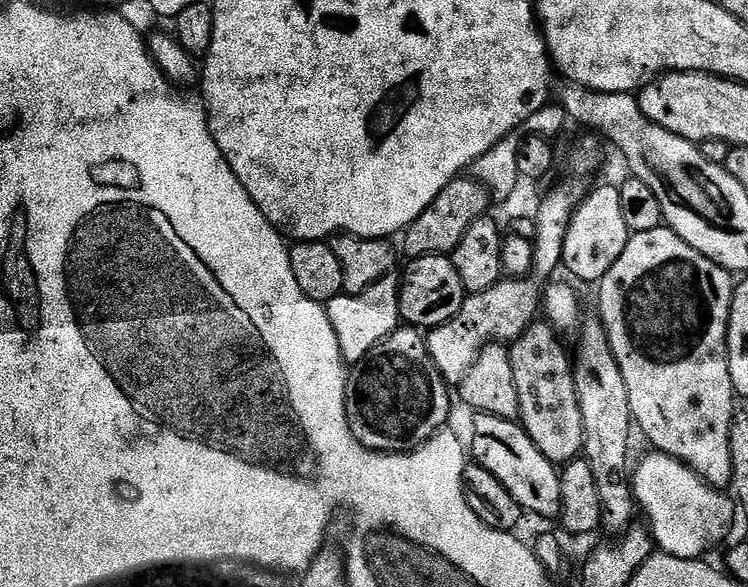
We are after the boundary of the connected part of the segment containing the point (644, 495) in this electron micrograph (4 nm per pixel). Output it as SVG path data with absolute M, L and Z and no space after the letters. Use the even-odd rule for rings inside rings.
M649 451L649 456L641 462L630 476L632 495L636 498L636 507L645 516L646 527L652 534L655 547L665 556L682 558L683 560L698 560L707 557L711 548L716 548L724 540L724 532L720 528L712 528L712 496L710 485L690 470L680 460L667 456L664 452Z

